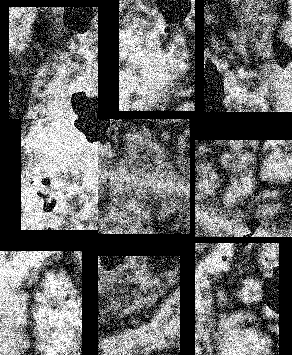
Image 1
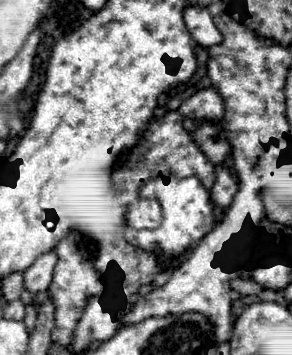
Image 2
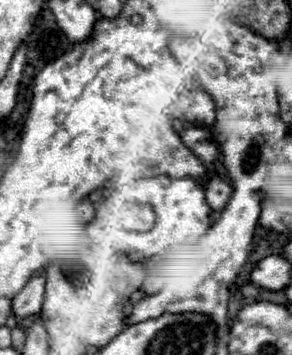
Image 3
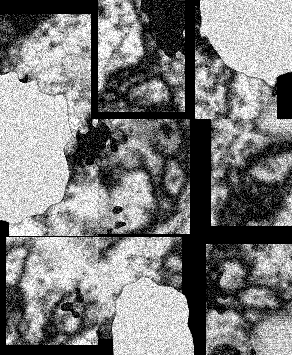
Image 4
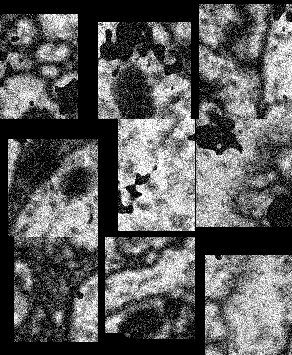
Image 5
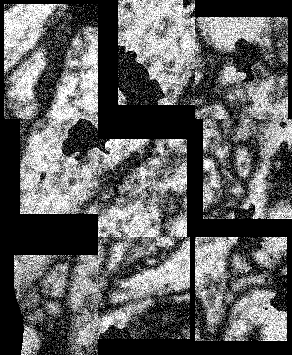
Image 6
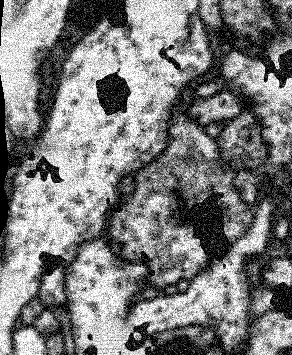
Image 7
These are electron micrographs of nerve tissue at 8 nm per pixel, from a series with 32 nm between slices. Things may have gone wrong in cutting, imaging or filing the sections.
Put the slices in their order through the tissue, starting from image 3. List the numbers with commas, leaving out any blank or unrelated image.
3, 2, 4, 6, 1, 7, 5

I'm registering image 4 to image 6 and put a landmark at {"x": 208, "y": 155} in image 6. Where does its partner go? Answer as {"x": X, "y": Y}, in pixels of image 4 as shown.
{"x": 139, "y": 170}

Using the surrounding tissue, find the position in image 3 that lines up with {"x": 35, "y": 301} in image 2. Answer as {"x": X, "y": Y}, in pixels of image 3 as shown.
{"x": 22, "y": 329}

